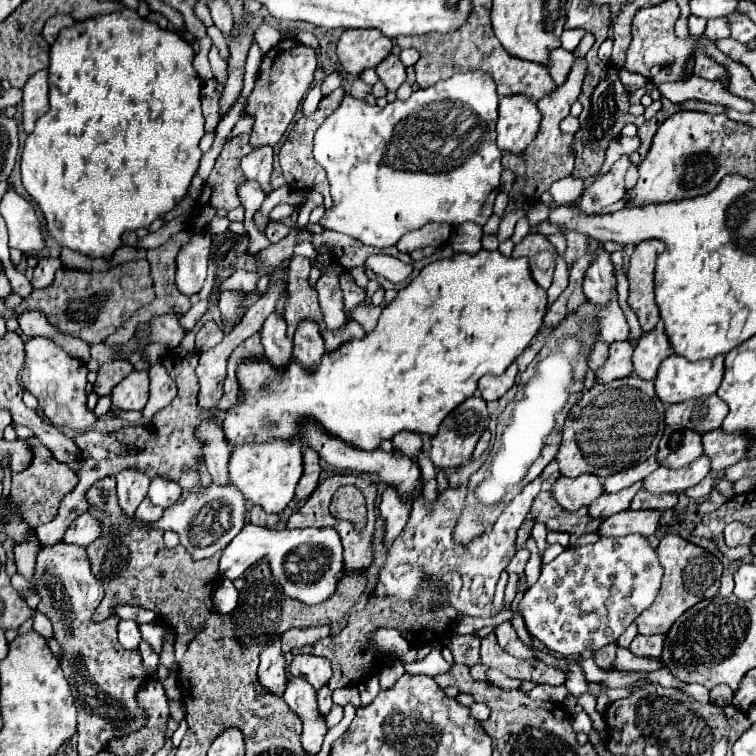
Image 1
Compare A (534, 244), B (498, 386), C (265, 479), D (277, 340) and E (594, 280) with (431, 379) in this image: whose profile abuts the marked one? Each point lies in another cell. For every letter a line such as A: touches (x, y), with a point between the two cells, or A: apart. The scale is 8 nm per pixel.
A: touches (530, 271)
B: touches (492, 374)
C: touches (267, 441)
D: touches (274, 365)
E: apart

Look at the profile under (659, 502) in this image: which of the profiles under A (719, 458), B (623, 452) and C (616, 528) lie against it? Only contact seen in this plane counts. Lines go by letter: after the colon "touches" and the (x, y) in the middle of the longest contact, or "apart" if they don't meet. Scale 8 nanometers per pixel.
A: apart
B: apart
C: touches (645, 509)

